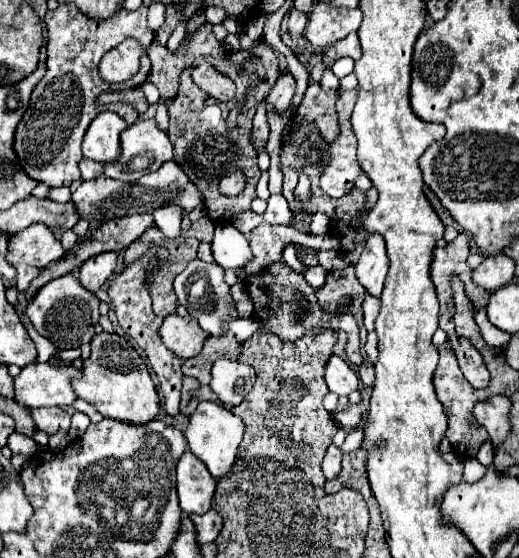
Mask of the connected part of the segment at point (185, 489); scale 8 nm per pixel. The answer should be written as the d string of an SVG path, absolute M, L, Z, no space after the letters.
M185 451L177 463L177 495L179 505L187 513L203 515L211 509L211 499L217 487L217 479L191 455Z

